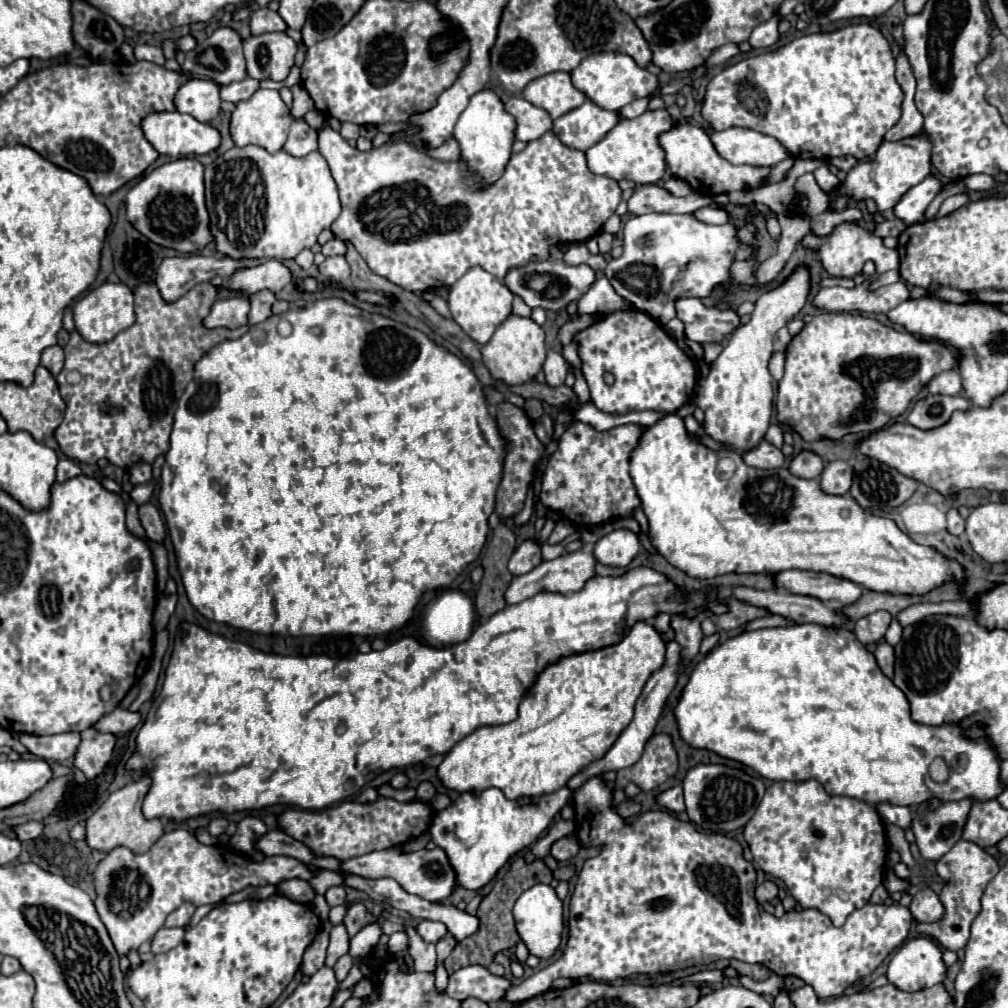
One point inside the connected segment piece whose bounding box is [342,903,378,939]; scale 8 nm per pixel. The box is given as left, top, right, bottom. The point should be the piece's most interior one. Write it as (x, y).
(357, 916)

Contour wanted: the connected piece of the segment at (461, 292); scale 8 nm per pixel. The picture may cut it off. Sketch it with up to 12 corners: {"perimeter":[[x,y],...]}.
{"perimeter":[[472,267],[450,285],[452,319],[478,345],[512,315],[514,295]]}

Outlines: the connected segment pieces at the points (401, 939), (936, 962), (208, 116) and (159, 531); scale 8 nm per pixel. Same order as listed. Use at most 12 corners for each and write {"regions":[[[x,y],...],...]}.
{"regions":[[[394,933],[388,939],[388,951],[398,953],[408,947],[406,933]],[[906,941],[888,965],[888,981],[922,991],[946,979],[940,945]],[[188,79],[174,97],[180,113],[208,123],[220,113],[218,85]],[[152,505],[138,507],[140,523],[152,541],[162,543],[164,519]]]}

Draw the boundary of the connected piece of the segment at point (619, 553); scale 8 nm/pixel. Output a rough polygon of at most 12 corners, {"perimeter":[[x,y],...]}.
{"perimeter":[[616,529],[594,545],[602,565],[628,567],[640,541],[628,529]]}

